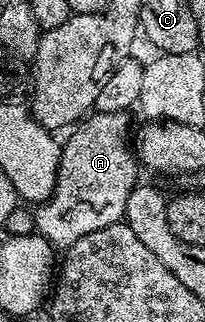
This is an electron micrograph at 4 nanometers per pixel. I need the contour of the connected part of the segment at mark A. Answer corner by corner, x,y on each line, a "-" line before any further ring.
126,111
121,113
91,112
89,116
78,122
71,132
75,133
64,141
54,193
33,210
34,228
38,236
43,237
51,245
69,247
72,243
76,243
76,239
84,239
84,235
92,235
92,231
100,231
100,227
108,227
125,218
128,197
132,195
134,186
140,181
138,177
140,162
132,152
130,142
132,137
130,116
131,114

